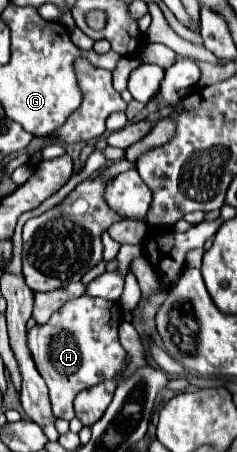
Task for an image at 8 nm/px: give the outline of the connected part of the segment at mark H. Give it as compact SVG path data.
M79 296L67 302L61 312L55 312L47 324L37 324L27 332L27 346L39 374L49 386L49 398L57 418L75 418L73 400L81 390L107 382L123 372L127 352L119 342L119 324L121 312L115 302Z

